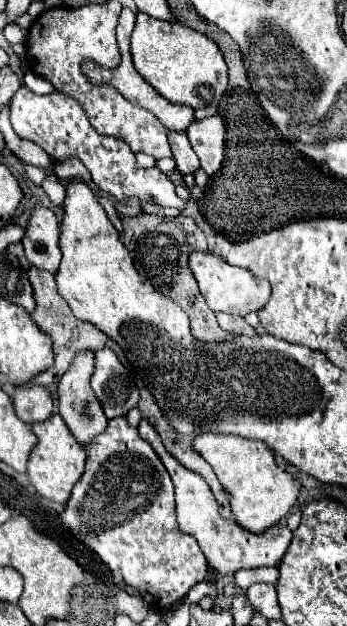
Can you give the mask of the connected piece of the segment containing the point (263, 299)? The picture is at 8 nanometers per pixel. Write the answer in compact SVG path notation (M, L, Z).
M192 252L190 254L190 268L192 268L192 272L194 272L196 280L198 280L202 296L206 298L208 306L214 312L224 312L224 314L234 314L234 316L246 316L250 312L258 312L270 300L270 290L272 290L270 282L266 282L264 278L254 276L246 268L230 266L228 262L224 262L216 254Z

